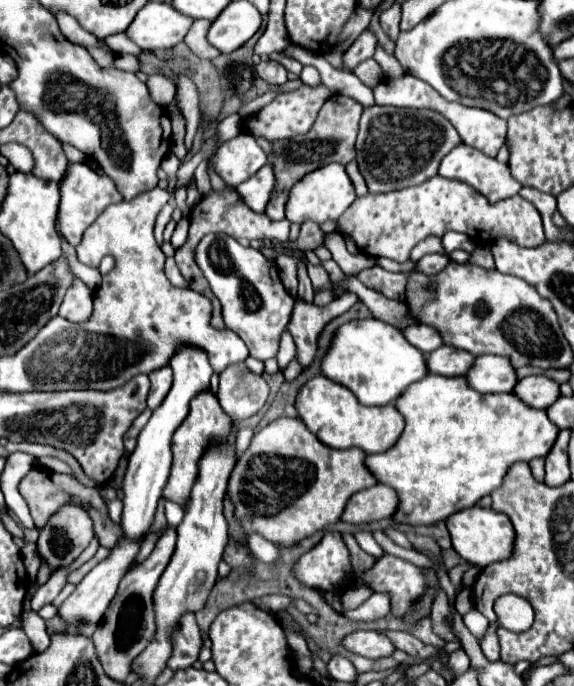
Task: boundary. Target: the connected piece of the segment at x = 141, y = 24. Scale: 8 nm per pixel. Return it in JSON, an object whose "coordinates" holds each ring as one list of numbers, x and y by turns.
{"coordinates":[[148,2,128,28,128,36,142,50,164,50,184,40,194,18,178,12,166,2]]}

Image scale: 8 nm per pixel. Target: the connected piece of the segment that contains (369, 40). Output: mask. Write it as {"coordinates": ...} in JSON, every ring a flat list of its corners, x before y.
{"coordinates":[[364,30,362,36,356,38,356,42,342,54,342,70,352,72,352,68,356,68,356,64,360,64,366,58,372,58,376,44,378,44,378,40,376,40,374,32]]}

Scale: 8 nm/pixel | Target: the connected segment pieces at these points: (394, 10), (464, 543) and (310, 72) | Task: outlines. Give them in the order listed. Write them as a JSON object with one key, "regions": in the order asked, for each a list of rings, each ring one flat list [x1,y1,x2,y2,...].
{"regions":[[[394,2,390,8,382,10,380,12,380,26,382,30,396,42,400,30,398,30,398,24,400,24,400,4]],[[472,506,470,510,460,510,456,514,452,514,448,520,448,530,452,536,452,548,468,562,474,566,488,566,492,562,500,562,500,560,508,560,514,554,514,526,508,520,508,516,504,514,496,514,490,508,480,508,480,506]],[[304,66,302,74,300,74,300,80,304,84,322,84,320,82,320,74,318,74,318,70,314,66]]]}

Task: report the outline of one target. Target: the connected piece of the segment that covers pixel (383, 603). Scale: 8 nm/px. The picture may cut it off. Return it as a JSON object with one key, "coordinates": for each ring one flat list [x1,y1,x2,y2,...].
{"coordinates":[[372,594,364,604,360,604,358,608,354,610,348,610,344,612,344,616,348,620,354,620,354,622,370,622,370,620,378,620,378,618,384,618,390,610,390,604,388,604,388,596,384,594]]}

